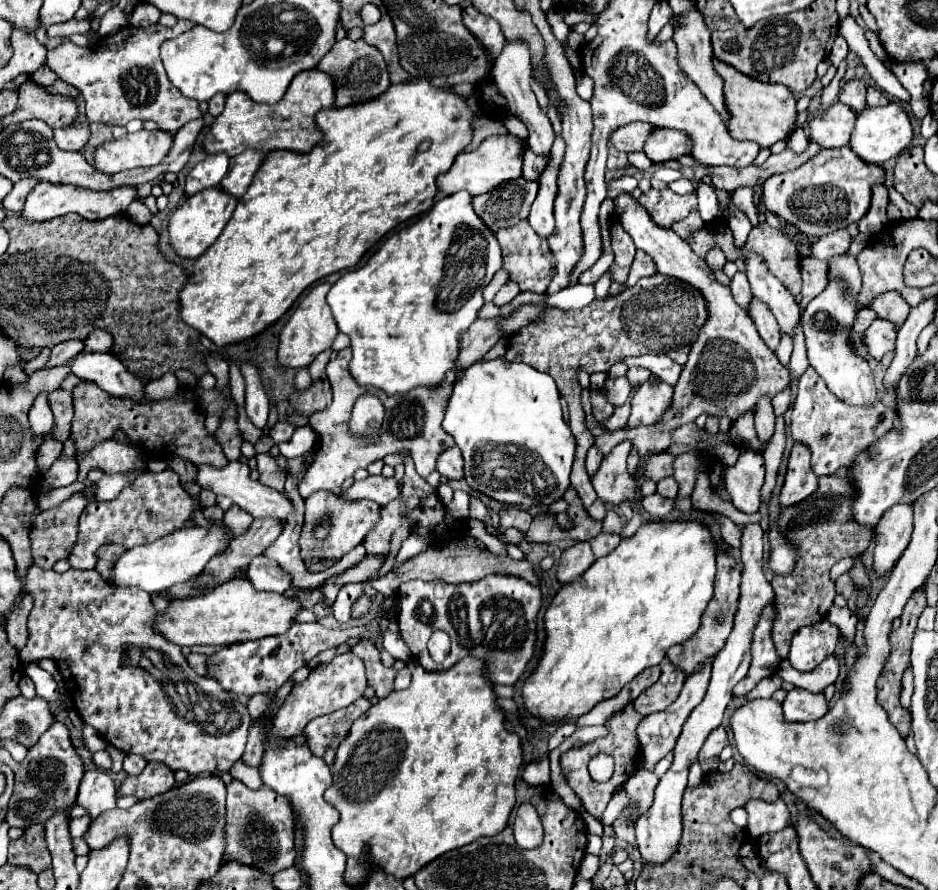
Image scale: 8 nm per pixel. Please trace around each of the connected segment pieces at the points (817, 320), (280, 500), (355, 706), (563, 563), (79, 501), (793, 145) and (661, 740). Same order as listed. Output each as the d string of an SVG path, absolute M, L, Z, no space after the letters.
M833 256L829 260L829 286L803 310L803 330L811 368L825 380L827 388L851 406L875 406L877 392L869 364L857 356L849 344L851 324L857 314L855 292L861 286L861 274L853 256Z
M229 462L223 468L215 468L215 466L197 466L197 476L195 482L201 488L211 490L217 496L227 496L233 500L233 504L241 506L243 510L247 510L253 518L265 518L265 516L273 516L273 518L281 518L285 520L287 514L293 510L291 502L277 490L263 486L261 482L253 482L249 478L249 466L241 464L241 462Z
M361 696L347 708L335 710L329 716L319 716L307 724L303 734L307 736L309 748L321 756L329 766L333 764L337 746L345 740L351 724L371 708L371 702Z
M579 542L577 546L563 550L559 566L557 566L557 580L561 584L573 582L593 564L593 560L595 560L595 556L591 552L589 542Z
M75 492L61 506L37 512L35 528L31 530L31 548L35 564L43 570L71 554L77 538L77 520L83 508L89 504L83 492Z
M800 127L796 130L798 131L794 131L791 134L790 140L788 141L788 144L787 144L787 148L793 150L793 152L795 152L796 154L801 154L801 152L803 152L809 145L809 140L806 139L807 136L803 131L804 130L803 127Z
M707 660L697 674L693 674L693 676L687 678L687 682L685 682L679 698L677 698L667 710L649 714L649 716L645 716L645 720L641 722L641 726L639 726L639 740L641 740L643 758L645 758L645 770L653 772L653 770L655 770L655 764L657 764L667 752L671 752L671 750L675 748L675 742L677 742L677 738L679 738L679 734L681 734L681 728L683 728L683 722L689 718L691 710L703 700L703 694L707 692L707 684L709 684L709 678L711 678L711 666L713 666L713 662Z

